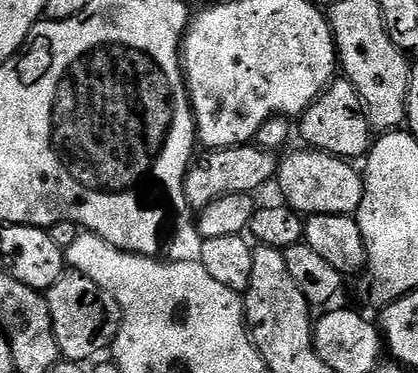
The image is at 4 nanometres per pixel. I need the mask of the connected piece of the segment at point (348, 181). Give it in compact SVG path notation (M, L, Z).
M303 149L281 158L278 163L278 184L284 194L283 202L301 216L351 215L355 216L362 205L364 181L359 170L351 162L328 155L325 151Z

